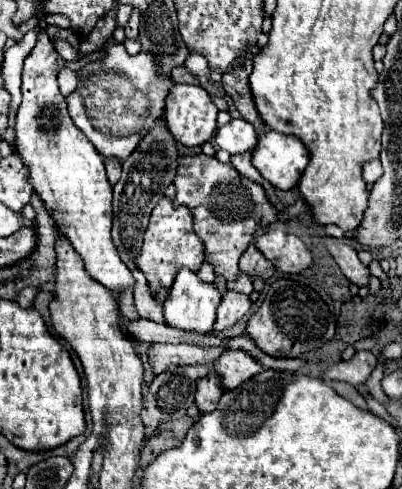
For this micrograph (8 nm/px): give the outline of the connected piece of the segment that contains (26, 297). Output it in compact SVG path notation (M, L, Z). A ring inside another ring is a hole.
M24 288L20 294L18 294L18 298L16 298L16 302L22 306L22 308L30 308L32 306L32 302L34 302L34 298L36 298L36 288Z

